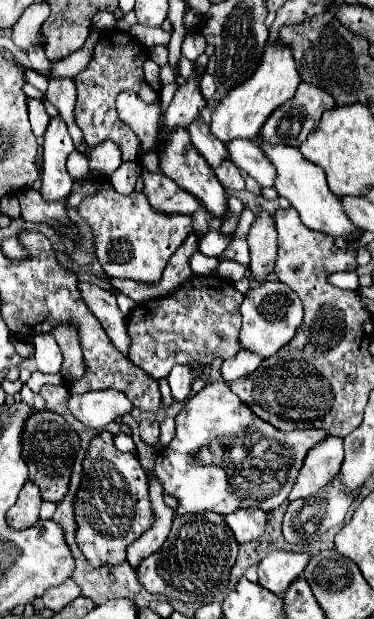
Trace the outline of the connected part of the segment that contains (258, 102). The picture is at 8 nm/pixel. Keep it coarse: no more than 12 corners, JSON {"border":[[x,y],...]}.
{"border":[[265,45],[261,65],[211,119],[223,143],[255,139],[301,83],[291,47]]}

